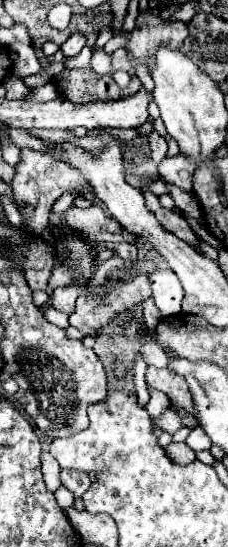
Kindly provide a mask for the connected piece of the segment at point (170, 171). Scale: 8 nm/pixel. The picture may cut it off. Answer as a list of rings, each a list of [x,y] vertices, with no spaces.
[[[183,154],[173,156],[173,158],[165,158],[159,164],[161,178],[165,178],[169,184],[179,186],[185,192],[191,192],[193,172],[195,172],[195,164],[193,162],[187,162],[187,158],[183,158]]]

